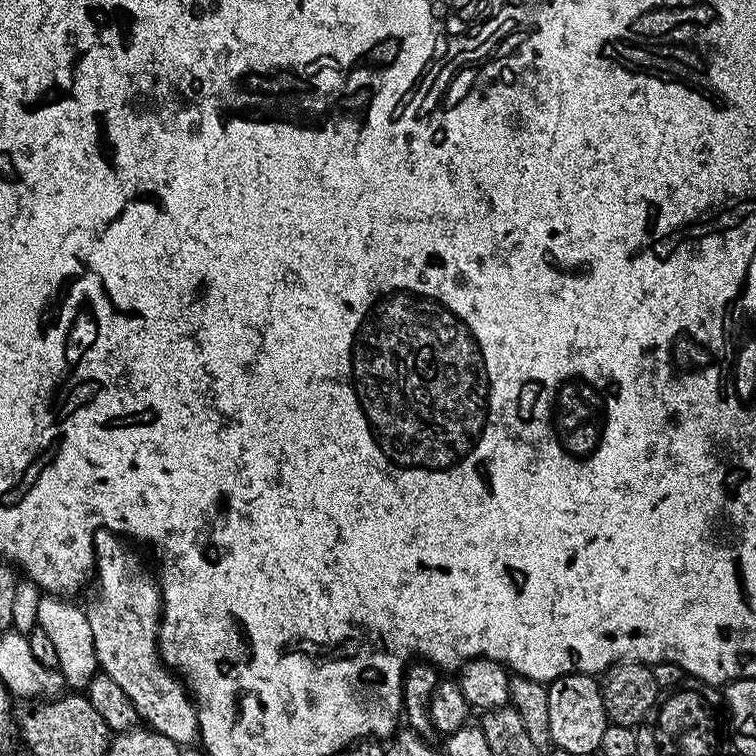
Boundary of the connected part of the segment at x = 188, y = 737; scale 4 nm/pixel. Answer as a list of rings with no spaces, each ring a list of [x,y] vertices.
[[[97,531],[94,543],[96,597],[86,604],[86,611],[99,671],[118,682],[145,725],[178,745],[191,745],[199,737],[196,706],[180,677],[164,665],[158,651],[162,601],[157,581],[128,553],[127,543],[116,533]]]

